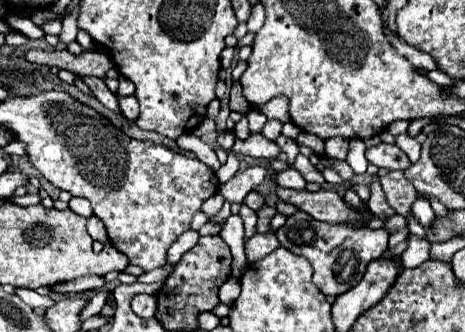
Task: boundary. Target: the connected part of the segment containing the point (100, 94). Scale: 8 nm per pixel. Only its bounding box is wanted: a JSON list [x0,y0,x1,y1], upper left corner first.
[83,76,119,112]

